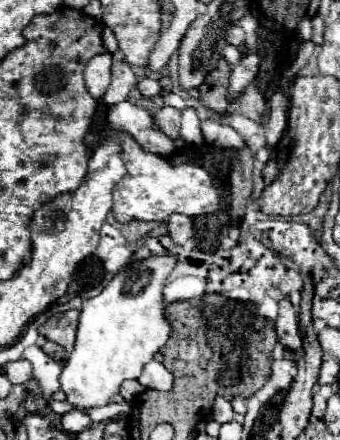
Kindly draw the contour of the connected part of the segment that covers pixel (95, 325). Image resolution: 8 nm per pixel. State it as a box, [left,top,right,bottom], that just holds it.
[60,257,176,411]

